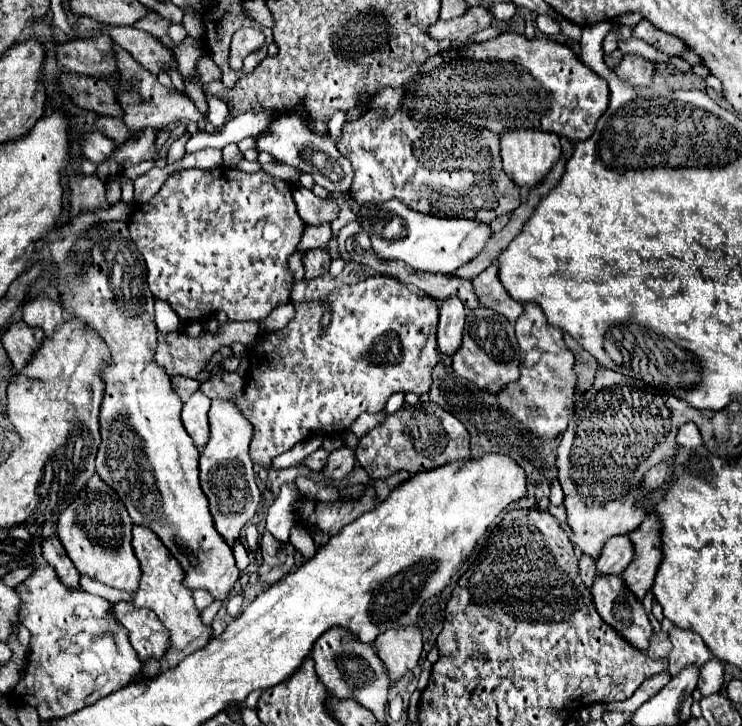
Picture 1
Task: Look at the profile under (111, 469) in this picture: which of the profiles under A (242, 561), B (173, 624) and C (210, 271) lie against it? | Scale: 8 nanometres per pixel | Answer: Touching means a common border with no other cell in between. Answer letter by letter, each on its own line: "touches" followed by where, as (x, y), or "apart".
A: touches (235, 560)
B: touches (169, 553)
C: touches (143, 261)

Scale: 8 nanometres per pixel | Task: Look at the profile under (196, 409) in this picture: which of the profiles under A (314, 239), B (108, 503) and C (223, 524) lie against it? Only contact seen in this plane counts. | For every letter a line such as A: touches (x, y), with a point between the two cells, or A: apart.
A: apart
B: apart
C: touches (208, 426)

